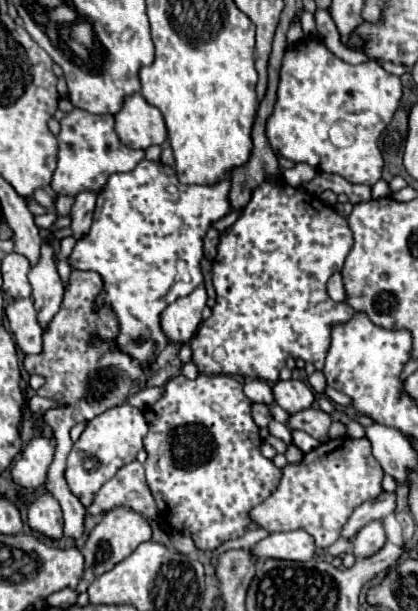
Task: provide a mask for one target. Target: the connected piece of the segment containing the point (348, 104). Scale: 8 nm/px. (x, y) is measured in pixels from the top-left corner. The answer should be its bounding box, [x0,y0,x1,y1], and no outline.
[266,38,402,186]

